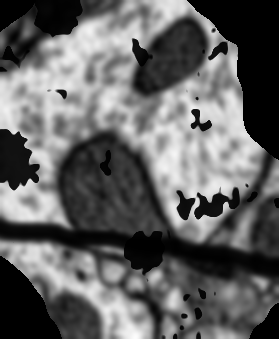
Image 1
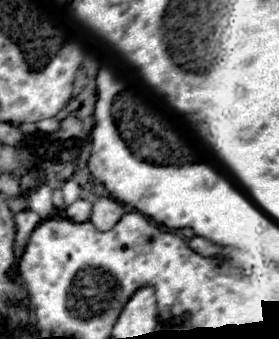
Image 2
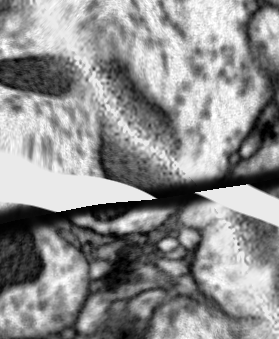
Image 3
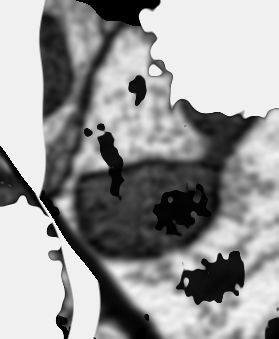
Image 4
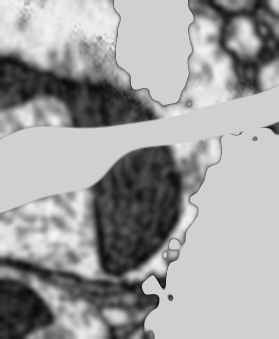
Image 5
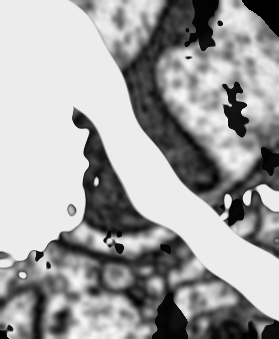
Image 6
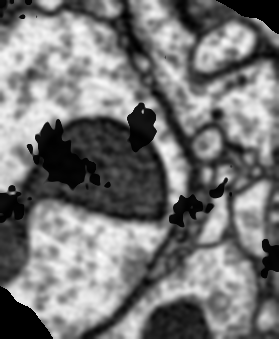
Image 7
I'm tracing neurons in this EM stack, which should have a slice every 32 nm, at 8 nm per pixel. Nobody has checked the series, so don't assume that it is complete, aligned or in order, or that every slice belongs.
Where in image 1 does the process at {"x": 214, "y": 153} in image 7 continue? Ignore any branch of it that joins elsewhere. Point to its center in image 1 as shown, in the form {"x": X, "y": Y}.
{"x": 112, "y": 272}

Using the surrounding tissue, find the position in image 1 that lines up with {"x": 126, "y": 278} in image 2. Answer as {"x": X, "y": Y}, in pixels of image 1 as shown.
{"x": 61, "y": 290}

